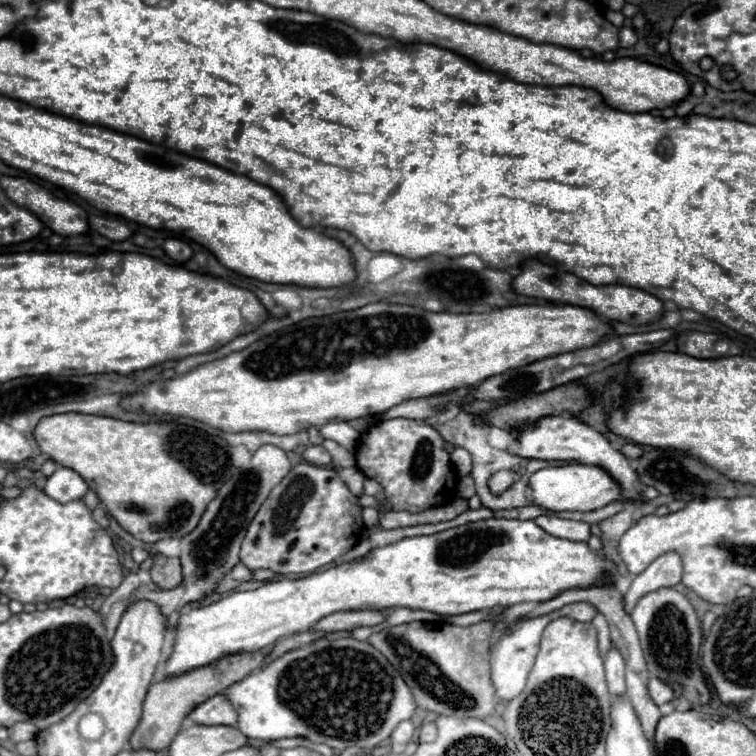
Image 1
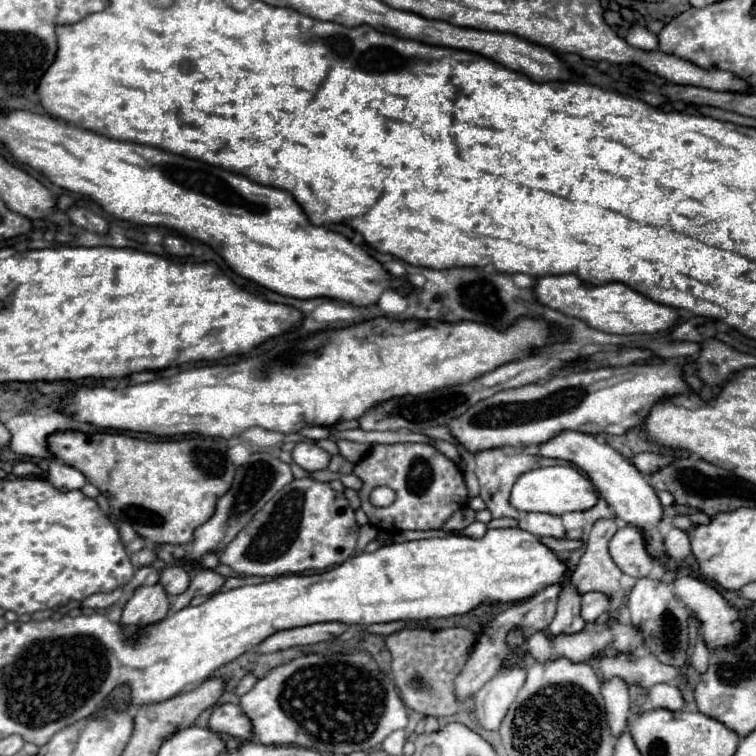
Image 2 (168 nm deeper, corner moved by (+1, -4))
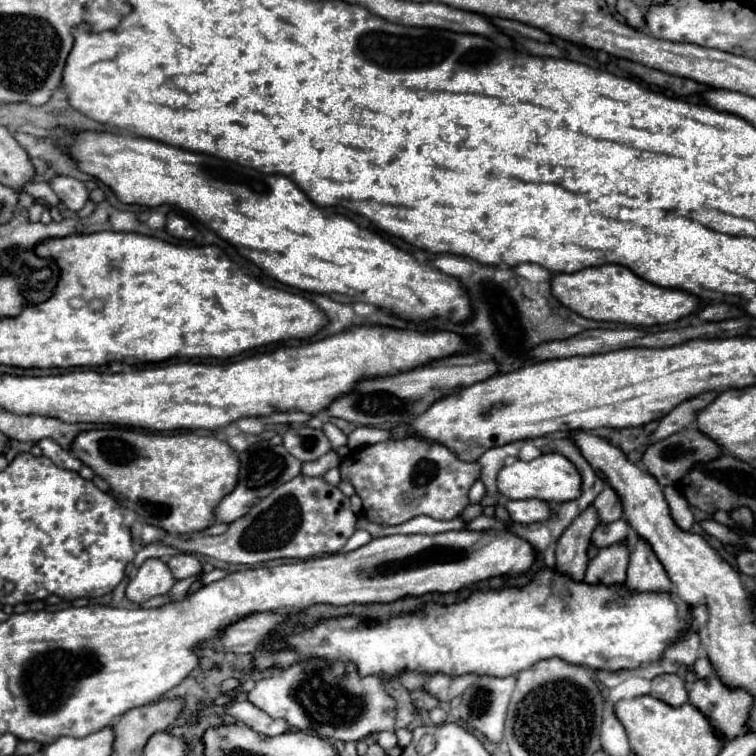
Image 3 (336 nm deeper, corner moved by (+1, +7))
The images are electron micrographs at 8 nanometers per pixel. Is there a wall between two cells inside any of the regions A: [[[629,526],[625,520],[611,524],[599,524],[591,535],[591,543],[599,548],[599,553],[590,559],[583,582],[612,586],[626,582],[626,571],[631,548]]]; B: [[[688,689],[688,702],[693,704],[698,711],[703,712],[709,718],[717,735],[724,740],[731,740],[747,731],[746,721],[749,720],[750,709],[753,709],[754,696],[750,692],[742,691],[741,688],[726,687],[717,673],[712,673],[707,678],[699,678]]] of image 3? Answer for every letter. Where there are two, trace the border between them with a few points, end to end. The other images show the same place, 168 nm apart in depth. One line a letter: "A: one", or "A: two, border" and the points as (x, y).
A: two, border (628, 544), (617, 542), (599, 549)
B: one

